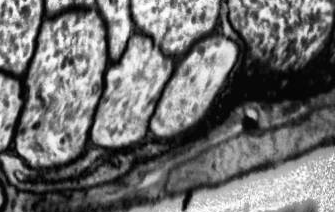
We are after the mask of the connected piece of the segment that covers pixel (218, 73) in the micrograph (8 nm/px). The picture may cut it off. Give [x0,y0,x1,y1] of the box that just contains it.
[149,32,239,140]

